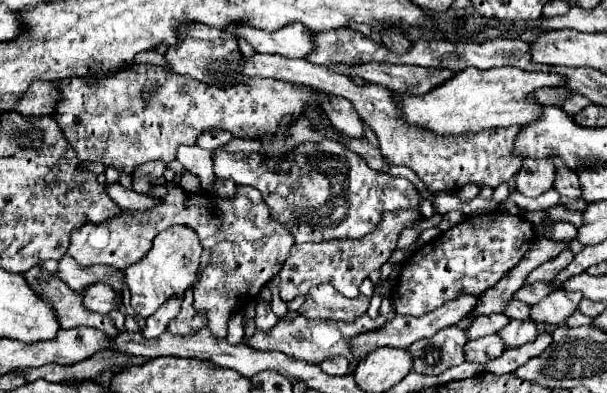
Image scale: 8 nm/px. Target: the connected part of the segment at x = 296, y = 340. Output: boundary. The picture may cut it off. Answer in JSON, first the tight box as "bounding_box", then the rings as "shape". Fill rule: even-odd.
{"bounding_box":[249,314,385,366],"shape":[[[367,314],[357,318],[355,322],[333,322],[333,320],[307,320],[303,316],[299,316],[297,320],[293,322],[281,322],[275,324],[269,332],[255,332],[255,336],[251,338],[249,346],[255,348],[255,350],[279,350],[279,352],[285,352],[289,356],[295,356],[299,360],[305,360],[305,362],[311,362],[311,364],[319,364],[321,360],[329,358],[329,356],[345,356],[351,366],[357,364],[357,360],[351,356],[351,350],[349,350],[349,340],[361,332],[369,332],[369,330],[375,330],[379,326],[385,324],[385,318],[379,316],[375,320],[371,320]]]}

